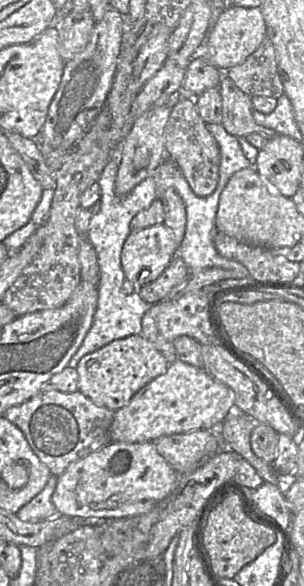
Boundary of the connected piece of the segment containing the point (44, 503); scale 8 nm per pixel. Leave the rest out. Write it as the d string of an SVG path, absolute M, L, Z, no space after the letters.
M51 474L44 489L17 512L16 516L24 522L39 522L58 515L52 502L58 476Z

